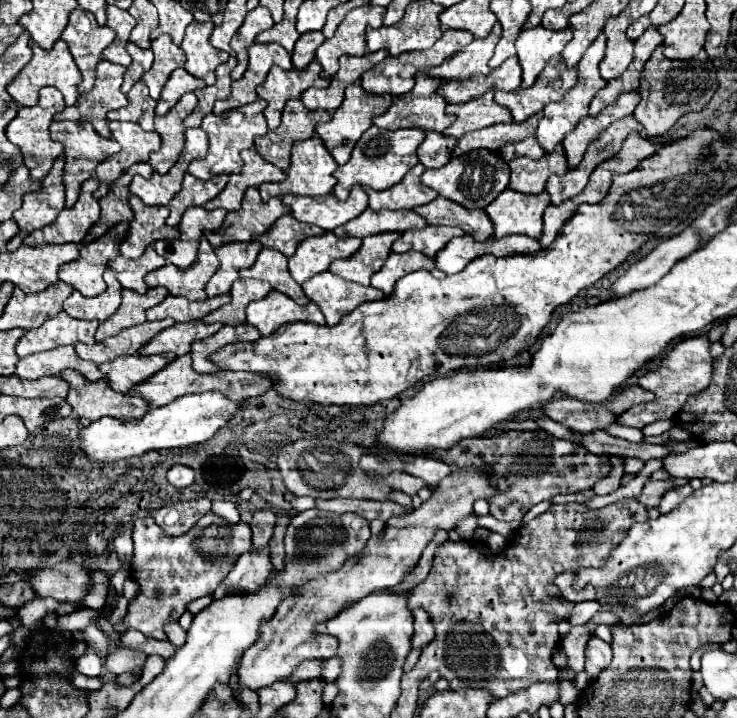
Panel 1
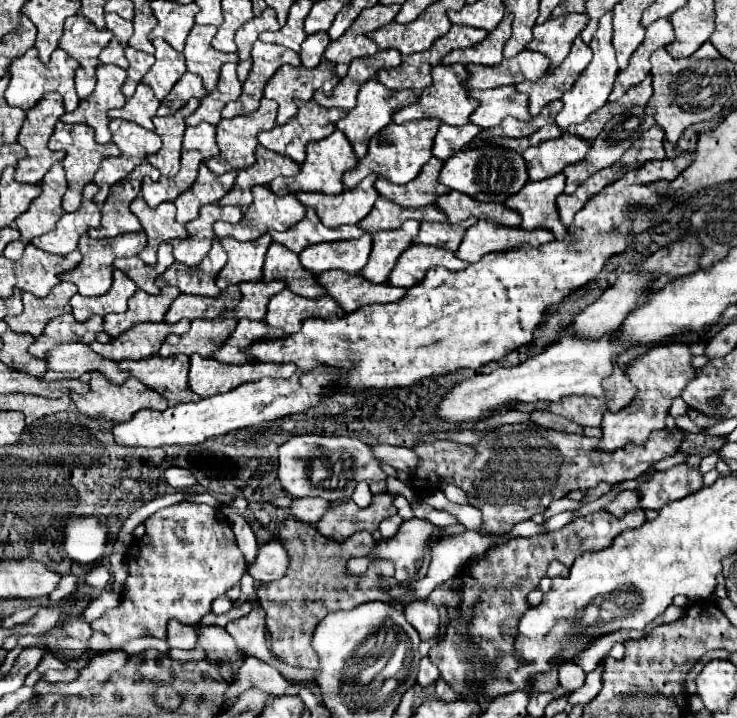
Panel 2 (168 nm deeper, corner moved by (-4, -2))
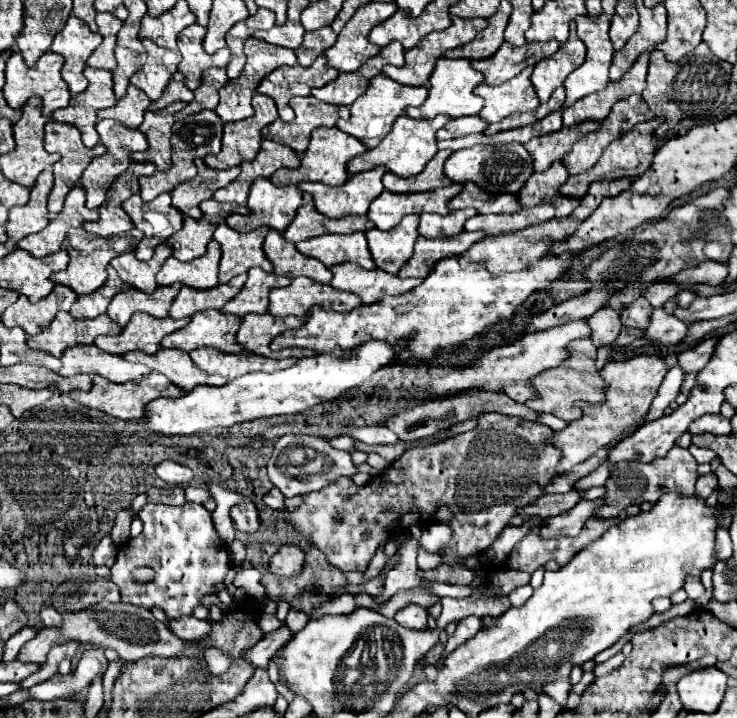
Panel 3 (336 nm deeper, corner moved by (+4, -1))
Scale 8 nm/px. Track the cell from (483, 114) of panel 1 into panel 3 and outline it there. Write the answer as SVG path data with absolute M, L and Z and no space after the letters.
M532 67L524 69L524 73L504 81L502 85L490 87L482 83L474 89L474 93L484 99L484 107L478 115L488 125L498 123L512 113L534 111L538 107L536 91L532 89L532 83L528 83L528 73L532 73Z

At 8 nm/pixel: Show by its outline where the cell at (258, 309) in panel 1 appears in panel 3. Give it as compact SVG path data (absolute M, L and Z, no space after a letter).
M296 277L290 285L270 291L268 313L272 317L294 315L302 319L312 305L334 311L352 311L360 305L360 299L352 297L352 293L340 293L328 285L316 285L316 281L308 281L306 277Z

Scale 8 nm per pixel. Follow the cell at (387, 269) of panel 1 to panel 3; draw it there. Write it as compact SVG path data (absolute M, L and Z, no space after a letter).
M458 233L456 237L450 239L426 239L418 237L414 255L410 261L406 261L404 267L400 267L398 277L416 277L416 279L426 279L430 269L434 267L436 261L450 257L450 255L462 255L468 251L474 243L478 243L484 237L484 233Z

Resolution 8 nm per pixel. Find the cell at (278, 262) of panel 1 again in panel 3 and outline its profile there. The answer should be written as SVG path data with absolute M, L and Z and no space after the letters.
M268 231L266 241L264 241L264 253L268 257L268 261L274 267L276 275L284 275L284 277L308 277L312 281L324 283L328 285L332 281L332 273L328 273L328 269L324 265L320 265L320 261L304 257L302 253L296 251L294 245L288 245L288 241L284 241L280 237L280 233L276 231Z

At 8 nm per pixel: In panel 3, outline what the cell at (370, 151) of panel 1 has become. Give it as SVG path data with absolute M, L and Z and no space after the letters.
M406 115L398 117L390 129L390 133L380 141L378 147L374 149L368 149L364 155L360 157L354 157L352 161L348 161L348 175L356 175L356 173L362 173L362 171L368 171L368 169L374 169L378 165L386 167L388 171L392 171L394 175L398 177L414 177L418 175L424 165L436 155L436 131L440 127L446 125L450 117L444 117L444 115L436 115L434 119L410 119Z

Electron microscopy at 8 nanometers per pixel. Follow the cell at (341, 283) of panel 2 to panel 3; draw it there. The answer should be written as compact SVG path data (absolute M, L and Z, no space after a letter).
M342 263L342 265L332 265L332 287L340 291L354 293L362 299L362 305L370 305L380 301L384 295L400 295L408 291L410 283L400 281L398 277L378 271L378 269L362 269L352 263Z

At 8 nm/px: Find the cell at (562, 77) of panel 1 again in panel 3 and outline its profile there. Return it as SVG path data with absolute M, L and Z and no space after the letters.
M572 21L568 41L560 45L560 49L552 57L534 65L530 81L536 89L538 101L546 103L548 97L554 93L554 89L560 87L564 79L584 63L584 57L586 57L586 49L580 37L576 35L576 23Z

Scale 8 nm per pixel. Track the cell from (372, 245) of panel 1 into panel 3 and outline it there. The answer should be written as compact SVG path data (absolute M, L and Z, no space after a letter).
M418 215L404 217L390 231L380 229L366 231L368 247L376 267L392 275L396 275L398 269L410 259L416 237L418 237Z

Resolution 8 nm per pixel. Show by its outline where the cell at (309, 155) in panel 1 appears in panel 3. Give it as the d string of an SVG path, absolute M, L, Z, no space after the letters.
M332 127L332 129L314 129L312 137L310 137L310 145L306 149L306 153L302 155L302 163L298 169L292 171L292 181L290 183L300 183L300 181L314 181L314 183L324 183L330 187L338 187L344 185L344 181L348 179L346 175L346 163L352 157L362 155L366 149L364 145L360 145L360 141L356 141L352 135Z

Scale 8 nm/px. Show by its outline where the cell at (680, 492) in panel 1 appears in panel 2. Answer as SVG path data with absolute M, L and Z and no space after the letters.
M682 462L664 472L644 474L644 480L636 490L640 490L640 508L660 510L664 504L694 494L702 486L704 482L700 470Z

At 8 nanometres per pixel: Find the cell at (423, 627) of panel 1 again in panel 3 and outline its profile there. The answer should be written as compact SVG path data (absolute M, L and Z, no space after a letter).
M406 605L404 609L400 609L396 613L394 619L402 627L408 627L408 629L424 629L426 627L426 617L428 617L428 613L422 611L420 605Z

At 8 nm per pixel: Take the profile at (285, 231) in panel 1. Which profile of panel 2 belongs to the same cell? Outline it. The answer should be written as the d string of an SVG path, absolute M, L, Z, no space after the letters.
M308 208L304 220L294 224L292 228L284 232L268 232L274 242L284 244L292 252L300 254L304 248L320 242L334 242L334 240L350 240L350 238L360 238L364 230L358 226L340 226L340 228L328 228L320 222L318 214Z

